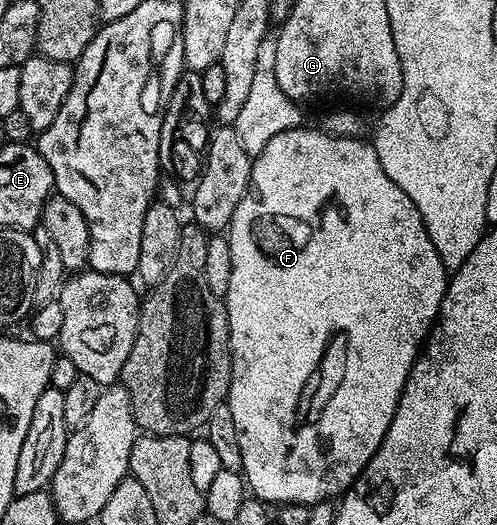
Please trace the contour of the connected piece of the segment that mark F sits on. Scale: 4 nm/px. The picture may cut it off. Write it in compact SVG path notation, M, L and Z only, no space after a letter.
M298 127L275 135L275 139L271 139L271 143L267 143L267 147L263 147L259 156L252 158L253 170L249 180L249 190L243 195L239 207L235 207L235 215L227 230L229 246L231 247L231 267L233 268L231 287L227 287L227 295L223 298L229 320L229 354L233 360L227 404L231 411L231 419L235 419L235 435L239 435L239 455L243 455L241 473L245 478L248 492L273 507L287 504L312 507L321 501L333 501L340 498L348 489L352 489L355 479L367 467L367 463L375 455L375 451L379 451L379 443L383 443L383 435L387 435L387 431L391 427L391 419L395 415L395 407L399 403L401 392L407 383L407 375L422 352L433 328L433 323L441 310L441 300L445 294L445 288L449 286L449 277L447 270L443 267L443 259L439 259L439 251L435 251L435 243L431 243L431 235L427 235L427 227L419 215L419 207L415 207L415 203L411 203L411 199L407 199L406 193L399 187L395 187L395 183L391 183L391 179L387 179L387 171L383 171L383 163L379 163L379 155L375 155L372 144L368 140L361 140L360 136L339 137L335 133L326 133L321 127L317 127L317 129Z

